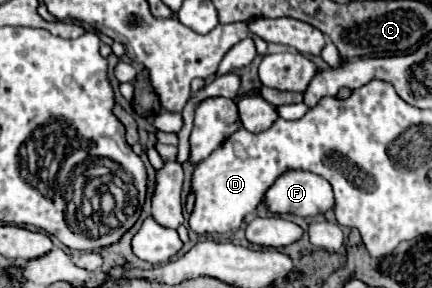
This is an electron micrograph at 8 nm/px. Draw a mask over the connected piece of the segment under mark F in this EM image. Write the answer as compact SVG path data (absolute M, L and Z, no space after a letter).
M284 172L262 198L272 214L316 216L334 206L330 184L312 172Z

